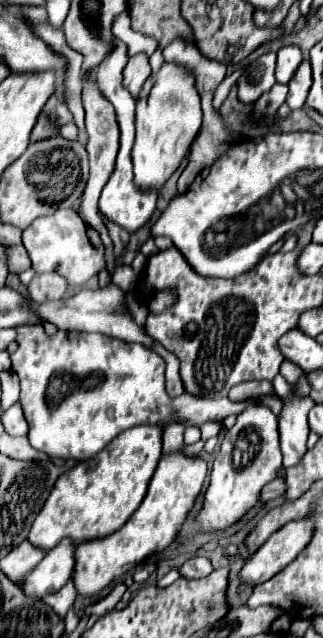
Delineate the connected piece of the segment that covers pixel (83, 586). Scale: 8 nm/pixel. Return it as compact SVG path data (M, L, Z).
M182 450L164 454L150 480L146 498L142 500L138 510L130 516L130 520L120 530L108 534L106 538L86 540L84 544L76 546L76 566L72 580L78 594L84 596L98 594L148 556L162 552L176 538L182 522L186 520L190 508L194 506L194 500L206 480L206 472L208 472L206 462L198 456L186 456Z

